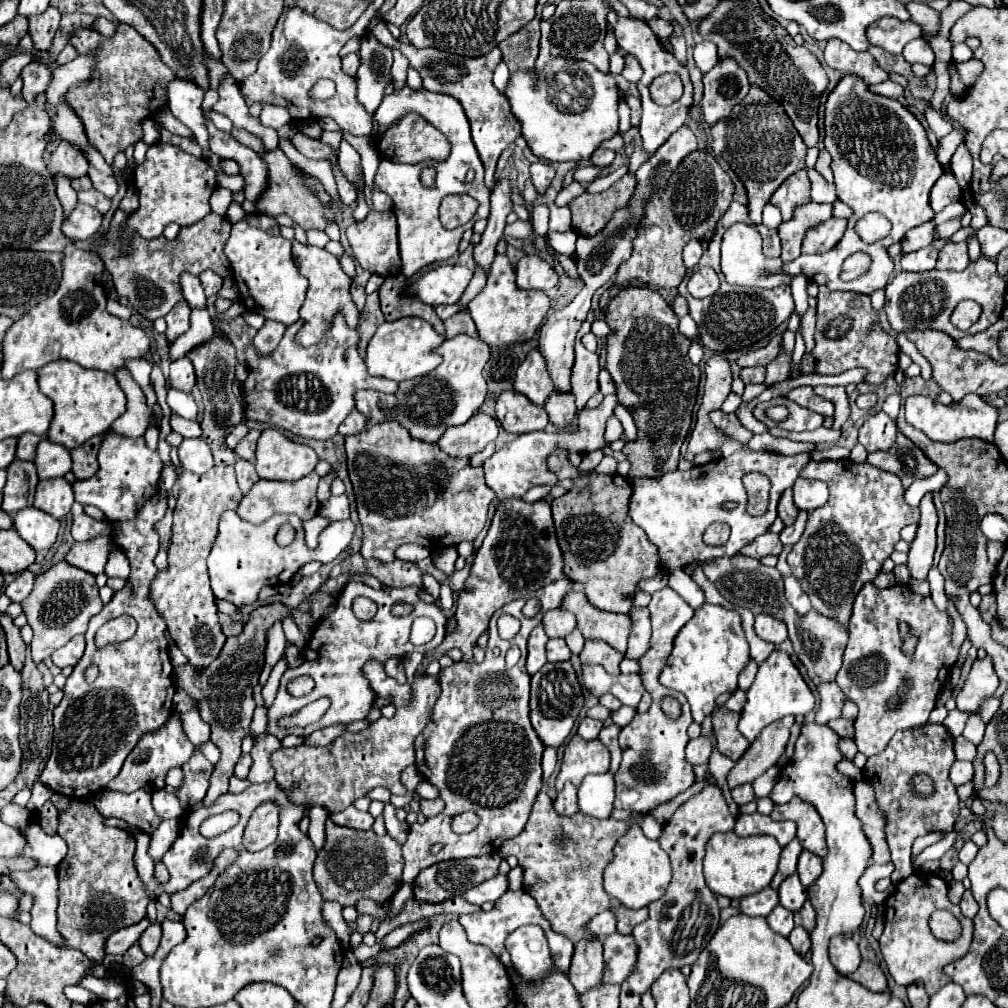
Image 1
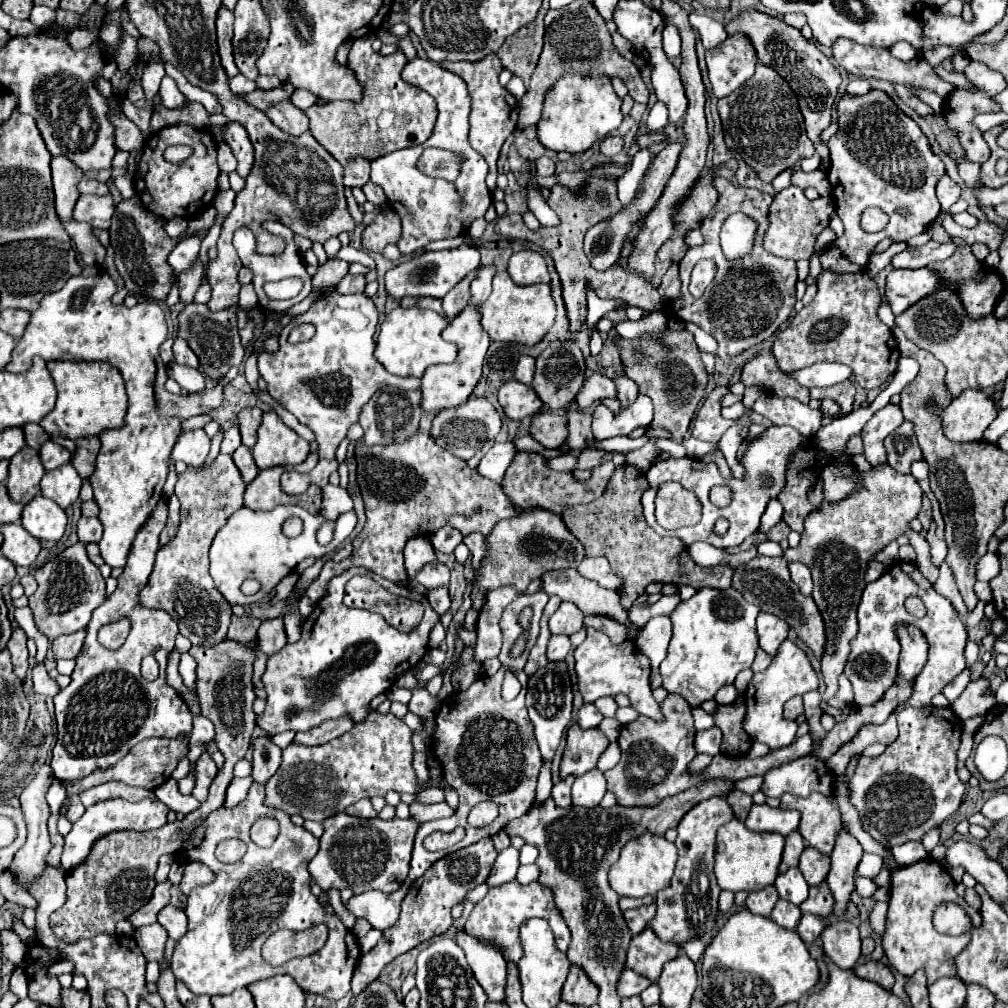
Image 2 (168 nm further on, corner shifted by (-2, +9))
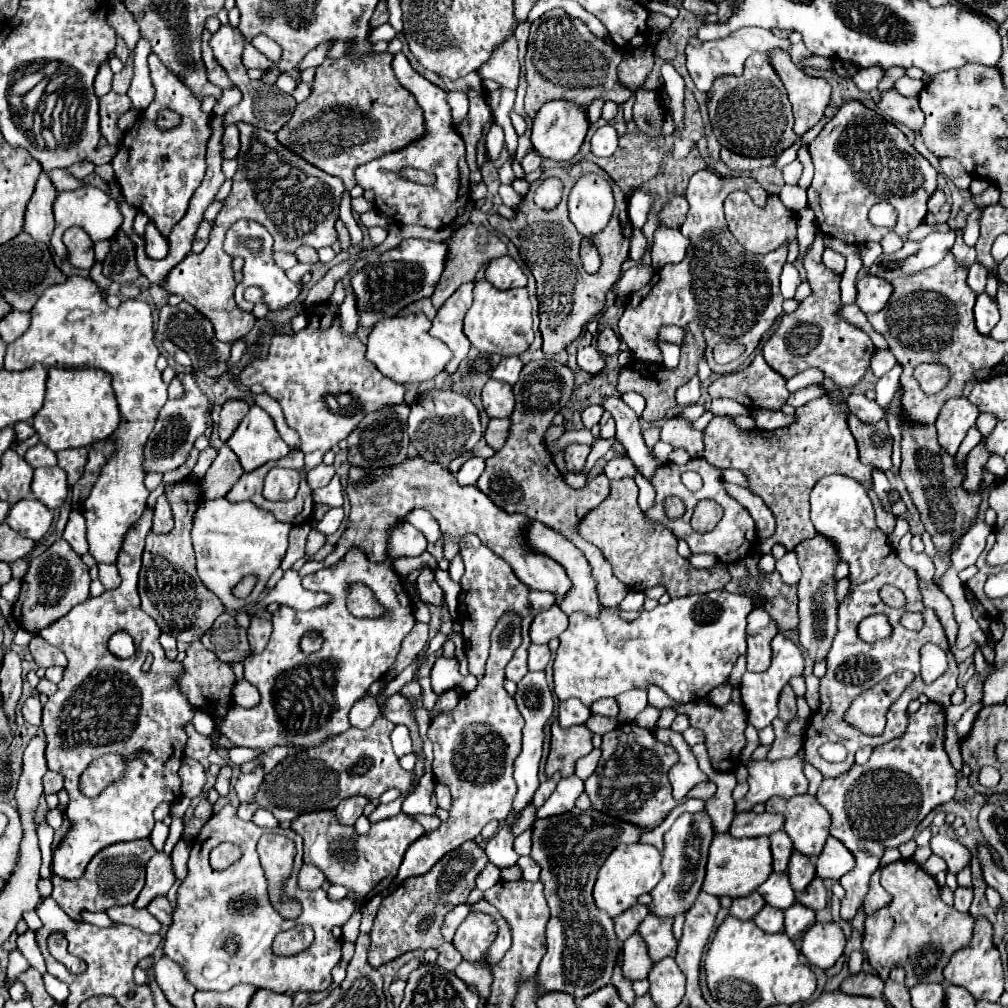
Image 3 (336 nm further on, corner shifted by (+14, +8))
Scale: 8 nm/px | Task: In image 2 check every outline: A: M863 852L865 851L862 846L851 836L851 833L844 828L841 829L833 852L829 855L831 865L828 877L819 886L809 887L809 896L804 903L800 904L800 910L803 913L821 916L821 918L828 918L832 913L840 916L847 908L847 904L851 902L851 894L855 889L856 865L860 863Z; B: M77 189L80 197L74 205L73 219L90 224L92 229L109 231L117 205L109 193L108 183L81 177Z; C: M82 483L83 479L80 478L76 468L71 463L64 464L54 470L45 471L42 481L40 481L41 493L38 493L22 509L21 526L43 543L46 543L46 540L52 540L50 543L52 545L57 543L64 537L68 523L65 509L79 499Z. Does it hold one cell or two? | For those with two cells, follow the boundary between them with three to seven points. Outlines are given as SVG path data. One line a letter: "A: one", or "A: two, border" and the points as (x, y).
A: two, border (825, 881), (833, 895), (833, 912)
B: two, border (109, 193), (104, 195), (82, 193), (80, 195)
C: two, border (41, 492), (52, 500), (64, 509)

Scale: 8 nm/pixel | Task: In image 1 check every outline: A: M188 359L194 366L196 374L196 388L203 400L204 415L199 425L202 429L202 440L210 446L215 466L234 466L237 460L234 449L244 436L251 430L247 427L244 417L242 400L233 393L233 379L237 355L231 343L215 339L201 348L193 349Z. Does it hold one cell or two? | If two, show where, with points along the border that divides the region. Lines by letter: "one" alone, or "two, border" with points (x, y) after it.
A: two, border (244, 420), (226, 436), (226, 443), (233, 450)

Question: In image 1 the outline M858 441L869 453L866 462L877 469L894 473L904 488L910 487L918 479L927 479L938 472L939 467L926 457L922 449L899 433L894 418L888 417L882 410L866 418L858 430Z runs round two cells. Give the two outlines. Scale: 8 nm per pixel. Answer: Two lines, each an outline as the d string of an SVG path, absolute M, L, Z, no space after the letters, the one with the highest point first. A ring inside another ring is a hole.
M881 410L866 418L858 430L858 441L869 454L874 451L887 451L894 445L898 432L894 418L888 417Z
M899 432L890 449L868 454L866 462L877 469L894 473L904 488L910 487L918 479L931 477L939 468L926 457L922 449Z

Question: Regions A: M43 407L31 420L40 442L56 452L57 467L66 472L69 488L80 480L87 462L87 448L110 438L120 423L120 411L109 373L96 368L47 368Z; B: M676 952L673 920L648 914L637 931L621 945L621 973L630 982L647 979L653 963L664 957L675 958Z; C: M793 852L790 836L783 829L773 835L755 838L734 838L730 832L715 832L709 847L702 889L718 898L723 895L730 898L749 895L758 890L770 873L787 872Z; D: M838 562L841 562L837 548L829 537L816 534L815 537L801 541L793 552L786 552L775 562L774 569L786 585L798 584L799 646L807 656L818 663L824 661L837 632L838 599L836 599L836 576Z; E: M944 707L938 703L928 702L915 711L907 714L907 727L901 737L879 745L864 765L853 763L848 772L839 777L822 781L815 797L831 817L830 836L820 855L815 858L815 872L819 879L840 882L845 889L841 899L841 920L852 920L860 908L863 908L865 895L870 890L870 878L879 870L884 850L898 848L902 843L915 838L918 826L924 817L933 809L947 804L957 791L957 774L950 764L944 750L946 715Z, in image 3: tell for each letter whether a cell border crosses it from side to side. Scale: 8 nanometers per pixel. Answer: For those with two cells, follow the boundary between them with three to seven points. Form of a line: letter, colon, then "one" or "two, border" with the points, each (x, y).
A: two, border (86, 448), (84, 446), (63, 448), (56, 452)
B: two, border (635, 931), (643, 941), (647, 955), (653, 962)
C: two, border (769, 836), (772, 858), (771, 867), (773, 871)
D: two, border (793, 552), (800, 569), (798, 583)
E: two, border (830, 836), (835, 836), (848, 849), (855, 861), (855, 864), (839, 881)

